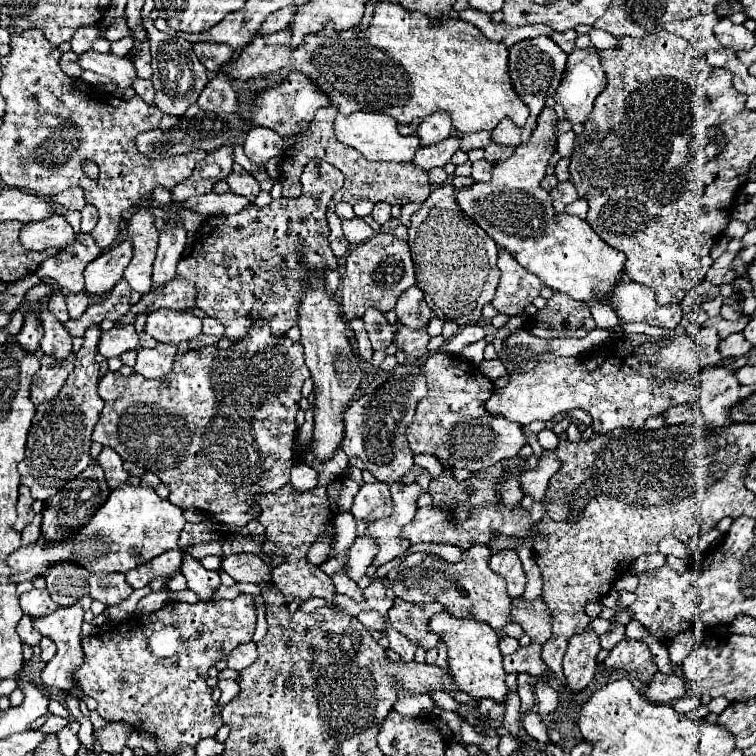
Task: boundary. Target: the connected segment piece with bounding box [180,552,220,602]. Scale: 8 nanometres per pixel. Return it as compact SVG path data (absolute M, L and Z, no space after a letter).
M184 552L182 556L182 564L180 564L180 572L184 574L186 582L188 582L188 588L194 590L204 602L208 602L214 594L214 590L220 586L220 576L216 572L210 572L206 570L200 560L188 556Z

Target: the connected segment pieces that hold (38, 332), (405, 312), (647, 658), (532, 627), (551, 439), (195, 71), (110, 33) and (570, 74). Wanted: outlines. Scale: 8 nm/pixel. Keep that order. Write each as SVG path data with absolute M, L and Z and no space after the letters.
M30 310L30 314L26 316L24 320L24 326L20 330L20 334L16 336L18 344L22 350L34 354L40 350L40 338L42 338L42 326L40 326L40 320L36 316L34 310Z
M418 286L408 288L396 304L396 314L398 314L398 322L412 328L412 330L426 330L428 322L432 320L432 310L428 308L424 294Z
M622 640L604 660L604 666L610 672L626 672L640 680L644 686L648 686L658 672L658 666L652 662L648 646L638 640Z
M524 598L512 600L510 622L520 624L534 642L544 644L550 638L550 608L542 598L536 598L532 602Z
M545 428L538 434L538 441L545 450L553 450L558 446L558 437L549 429Z
M150 18L144 20L144 28L146 28L148 36L150 36L150 46L152 46L152 68L154 68L152 82L154 82L154 90L156 90L154 104L164 114L182 116L188 110L188 106L192 106L198 100L200 92L206 88L206 84L208 84L208 72L196 60L192 44L186 38L168 36L168 34L156 30L154 22Z
M122 14L122 16L114 18L112 24L108 26L108 30L106 30L106 40L108 40L108 42L116 42L116 40L120 40L120 38L124 38L124 36L130 36L130 28L128 28L126 16Z
M574 48L568 54L564 78L556 90L556 102L564 106L570 122L586 122L594 100L606 88L606 72L600 64L598 50Z

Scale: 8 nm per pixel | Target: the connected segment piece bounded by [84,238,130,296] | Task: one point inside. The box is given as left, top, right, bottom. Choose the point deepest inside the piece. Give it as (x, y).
(101, 275)

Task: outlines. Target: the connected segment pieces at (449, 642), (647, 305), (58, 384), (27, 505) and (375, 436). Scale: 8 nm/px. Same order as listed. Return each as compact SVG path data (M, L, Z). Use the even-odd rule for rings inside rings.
M440 612L430 622L430 632L438 634L440 642L446 644L446 646L438 644L440 654L438 654L436 666L438 668L448 666L448 672L454 678L460 692L466 692L476 700L490 698L498 704L506 702L506 694L508 694L504 684L506 672L502 668L502 654L498 650L498 634L488 624L482 624L476 620L458 620L448 612ZM446 648L448 648L448 664L446 664Z
M618 282L608 300L620 322L648 322L650 326L674 330L682 320L680 304L660 306L652 288L636 282Z
M44 354L40 358L40 370L34 374L32 380L32 390L30 390L32 402L38 406L42 402L54 400L72 370L74 370L74 354L70 354L64 360Z
M20 486L20 496L18 496L18 520L16 520L16 524L14 524L14 530L16 530L16 532L22 532L24 526L32 520L32 516L34 516L34 512L32 512L32 502L34 502L34 498L32 498L30 490L28 490L26 486Z
M402 364L392 372L386 390L364 394L352 402L350 408L346 408L346 438L342 446L350 466L368 470L386 484L398 482L400 476L408 474L414 462L404 430L414 418L414 408L422 396L426 396L426 378L420 374L420 364Z

